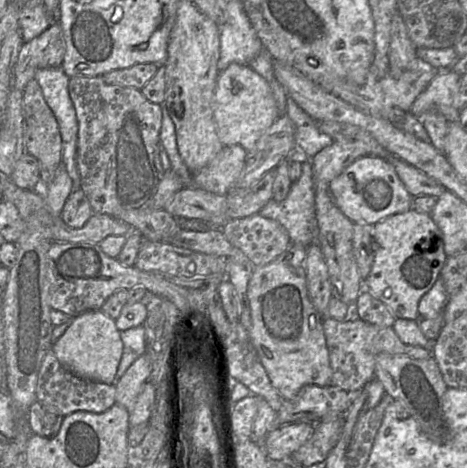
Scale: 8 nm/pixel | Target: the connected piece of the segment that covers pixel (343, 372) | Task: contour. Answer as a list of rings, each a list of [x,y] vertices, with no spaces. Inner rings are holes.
[[[328,316],[323,317],[322,325],[332,369],[332,385],[348,393],[358,393],[374,378],[376,357],[380,353],[407,355],[414,359],[427,359],[432,355],[432,344],[430,348],[405,344],[393,327],[380,327],[359,318],[339,321]]]

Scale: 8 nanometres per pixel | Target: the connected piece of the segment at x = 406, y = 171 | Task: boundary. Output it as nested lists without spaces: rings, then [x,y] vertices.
[[[394,156],[385,160],[391,163],[405,188],[413,197],[427,195],[437,198],[446,190],[437,180],[405,161]]]

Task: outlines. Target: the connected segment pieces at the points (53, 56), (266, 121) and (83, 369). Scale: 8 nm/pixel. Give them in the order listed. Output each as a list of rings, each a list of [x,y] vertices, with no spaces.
[[[55,21],[39,36],[22,45],[13,67],[11,88],[24,91],[38,69],[61,66],[65,50],[61,24]]]
[[[232,63],[219,73],[213,98],[213,117],[223,146],[240,145],[250,153],[279,116],[267,81],[250,66]]]
[[[100,310],[80,313],[70,319],[64,334],[52,345],[60,364],[71,373],[87,380],[111,384],[123,352],[123,343],[115,320]]]

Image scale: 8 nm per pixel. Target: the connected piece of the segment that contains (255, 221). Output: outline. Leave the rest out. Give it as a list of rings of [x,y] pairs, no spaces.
[[[259,213],[230,220],[221,230],[228,242],[240,249],[254,267],[272,262],[292,245],[288,232],[278,221]]]

